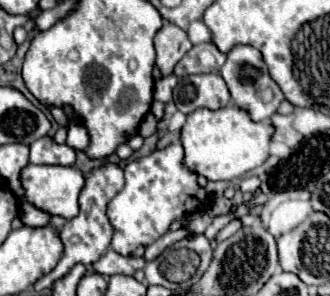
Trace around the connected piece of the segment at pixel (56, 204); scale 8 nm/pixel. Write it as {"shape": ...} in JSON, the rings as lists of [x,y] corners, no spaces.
{"shape":[[[28,164],[24,172],[20,172],[20,182],[24,194],[22,202],[30,202],[42,212],[58,214],[62,218],[74,218],[78,214],[78,194],[84,188],[84,174],[74,170],[74,166],[36,166]]]}

